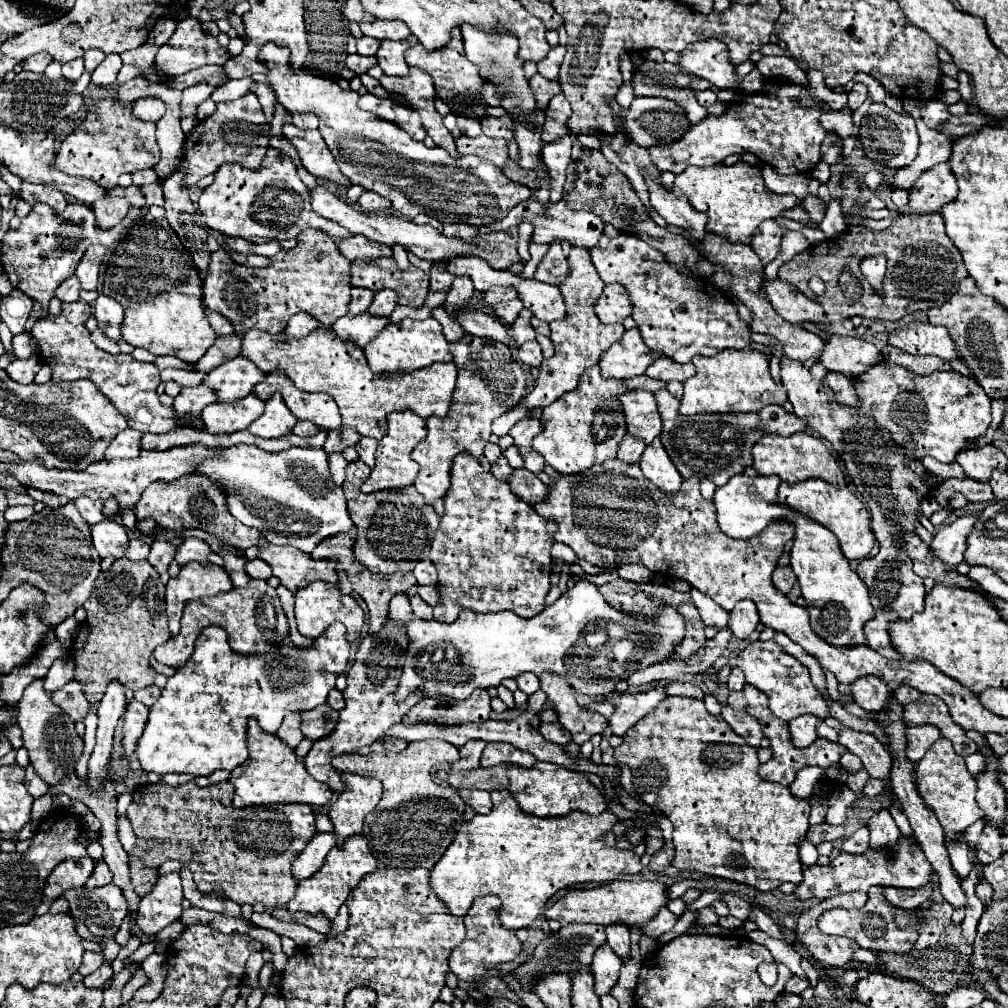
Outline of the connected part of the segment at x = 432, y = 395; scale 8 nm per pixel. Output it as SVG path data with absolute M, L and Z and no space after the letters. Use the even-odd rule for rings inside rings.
M248 330L242 336L240 356L252 360L262 372L282 370L296 388L304 392L330 394L342 416L342 426L356 430L362 436L380 440L388 428L386 414L392 410L412 410L420 418L444 418L452 404L452 392L456 386L456 364L432 364L420 372L408 372L408 376L376 376L364 358L360 348L344 344L332 330L314 330L302 340L288 338L284 332L270 334L266 330Z

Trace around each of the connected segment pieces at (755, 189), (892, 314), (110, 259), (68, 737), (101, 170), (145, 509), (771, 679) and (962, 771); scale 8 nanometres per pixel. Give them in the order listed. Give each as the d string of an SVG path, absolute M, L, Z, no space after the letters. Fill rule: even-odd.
M736 162L724 168L686 168L674 180L672 190L684 194L696 212L708 216L708 232L728 236L732 242L750 244L756 226L768 218L780 216L782 210L792 208L798 200L794 194L774 194L764 186L758 166Z
M904 214L890 228L880 232L862 228L862 224L848 226L848 230L842 232L838 238L824 240L822 244L806 248L790 262L782 264L778 270L780 280L794 284L802 294L820 302L830 322L842 322L844 318L852 318L852 316L864 316L876 320L900 320L916 310L928 310L944 304L956 292L958 282L966 276L968 270L964 268L964 260L958 248L944 232L944 218L940 214ZM874 254L888 256L888 276L884 276L884 300L880 300L878 304L870 304L870 298L876 296L876 292L872 292L864 276L860 276L860 268L858 268L864 256L874 256ZM844 270L850 270L852 276L860 282L862 294L858 298L844 296L838 284L838 278ZM812 276L824 280L826 292L822 296L816 296L808 288L808 280Z
M168 228L156 234L126 234L126 240L116 240L106 252L104 294L116 298L124 308L122 338L146 348L154 356L170 354L184 362L198 362L214 344L216 334L206 320L202 306L202 276L192 254L182 246L178 234Z
M34 680L26 690L22 700L18 702L18 726L22 728L22 742L30 754L30 764L34 766L36 774L54 788L62 782L62 778L74 772L74 764L84 752L84 740L78 736L74 728L74 720L56 706L50 696L42 688L42 680Z
M110 98L98 100L88 110L86 120L66 136L66 140L60 144L60 150L50 164L58 170L64 170L66 174L92 178L102 188L108 188L108 190L118 184L120 174L134 172L140 168L152 168L160 158L160 148L154 138L156 124L134 120L130 112L132 112L132 104L118 106Z
M188 474L184 478L172 480L172 482L164 482L158 480L154 484L150 484L142 498L138 500L136 508L134 508L136 520L144 520L144 518L154 518L156 524L164 530L174 530L174 532L184 532L190 528L200 528L204 532L210 532L214 536L218 536L220 540L246 550L250 546L258 544L260 532L256 528L248 528L244 524L240 524L226 506L226 492L220 486L220 482L204 476L204 474Z
M756 640L756 642L748 644L740 652L738 666L744 670L746 682L756 686L758 690L762 690L768 696L770 710L778 718L788 722L788 720L792 720L796 716L802 716L802 714L814 714L814 716L820 716L820 718L828 716L826 700L814 688L808 668L804 664L800 664L792 654L784 652L776 642L772 642L772 640L768 640L768 642Z
M938 738L924 758L916 762L916 786L924 802L934 810L946 834L962 834L976 820L984 820L984 810L976 802L976 780L968 772L964 758L954 752L950 740Z

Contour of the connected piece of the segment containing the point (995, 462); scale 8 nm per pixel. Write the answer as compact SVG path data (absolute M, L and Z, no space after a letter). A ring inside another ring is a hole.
M986 444L976 450L962 450L956 456L956 462L964 468L966 476L974 480L988 480L996 466L998 470L1006 470L1006 456L994 444Z

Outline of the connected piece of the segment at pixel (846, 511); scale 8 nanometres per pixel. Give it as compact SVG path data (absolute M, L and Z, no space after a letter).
M810 478L806 482L796 482L796 484L782 482L778 488L778 498L780 498L780 502L788 504L790 508L798 510L800 514L808 516L810 520L820 522L830 532L834 532L838 542L840 542L842 554L848 560L866 558L876 544L876 536L874 536L872 526L870 526L870 512L866 510L860 496L856 492L852 492L852 488L848 488L848 486L836 488L836 486L832 486L824 480L816 480L816 478Z

